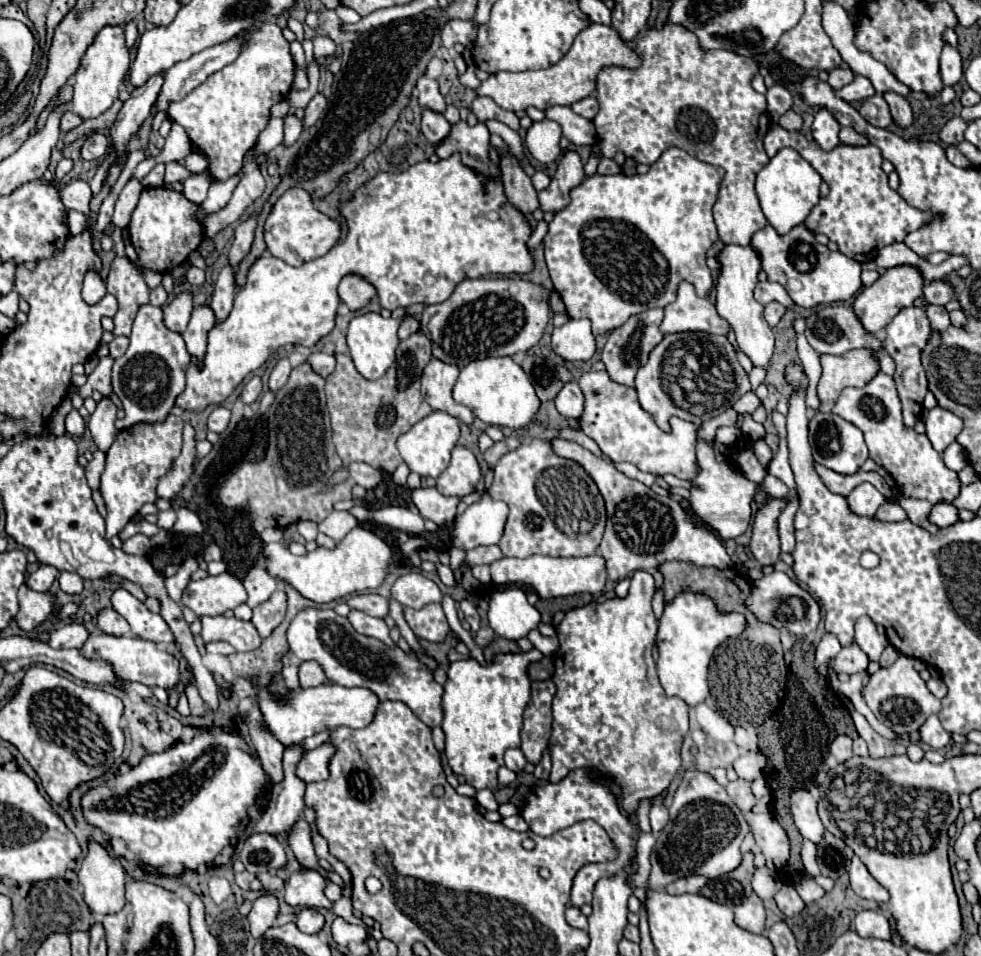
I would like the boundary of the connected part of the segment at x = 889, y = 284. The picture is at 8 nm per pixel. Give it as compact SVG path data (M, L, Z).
M916 266L888 268L884 274L880 274L880 278L872 286L858 292L858 296L854 300L854 312L860 318L860 322L864 324L864 328L868 332L876 334L882 328L886 328L886 324L900 312L900 308L912 306L914 300L922 296L922 288L924 288L924 278Z

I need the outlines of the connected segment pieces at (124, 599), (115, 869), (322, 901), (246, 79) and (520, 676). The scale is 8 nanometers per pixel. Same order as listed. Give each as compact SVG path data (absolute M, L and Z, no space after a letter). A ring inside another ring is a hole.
M116 588L112 594L114 610L124 616L132 632L144 640L152 642L172 642L174 636L160 614L152 614L140 600L136 600L128 590Z
M88 840L88 854L82 862L82 868L78 870L78 878L80 878L80 884L84 886L84 900L92 912L114 914L114 912L122 910L122 906L126 902L124 900L124 882L126 882L124 868L118 858L110 856L108 850L94 840Z
M296 870L286 882L286 902L290 906L306 906L306 908L330 908L332 902L324 898L326 878L316 870Z
M262 24L256 32L250 34L248 46L242 50L242 54L222 70L214 72L204 84L194 88L182 102L176 102L168 108L168 116L178 122L186 134L190 136L192 144L198 146L198 152L206 154L210 158L208 170L212 172L214 180L228 180L238 174L242 168L244 154L254 146L258 134L266 128L270 120L270 108L272 104L284 100L292 88L294 80L294 62L290 56L290 44L282 36L282 28L278 24Z
M532 648L528 652L496 654L496 658L492 658L492 662L486 666L474 658L458 660L448 666L448 680L444 684L442 696L446 758L454 774L464 776L476 792L484 788L498 788L496 772L504 764L504 750L520 746L522 714L530 700L532 686L532 680L528 678L528 666L540 660L542 652Z

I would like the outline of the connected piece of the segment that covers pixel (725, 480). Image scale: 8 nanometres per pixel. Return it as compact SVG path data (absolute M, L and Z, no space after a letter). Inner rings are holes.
M698 442L698 444L700 444L698 446L700 474L692 480L694 484L698 484L698 488L690 490L692 512L708 528L712 528L714 532L720 532L720 538L724 538L724 540L736 538L736 536L744 534L746 528L750 526L750 518L752 518L750 502L756 494L756 488L760 488L760 486L756 486L754 482L748 482L748 478L744 478L744 474L740 474L732 464L728 464L728 462L718 464L714 460L712 444L706 444L706 442Z

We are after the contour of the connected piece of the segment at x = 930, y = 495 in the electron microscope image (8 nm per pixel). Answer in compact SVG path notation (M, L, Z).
M878 370L878 374L864 388L846 388L836 400L832 412L864 432L870 458L890 472L902 494L924 498L932 504L938 504L940 500L952 500L958 494L958 474L944 466L940 454L932 448L924 434L916 434L914 430L904 428L902 406L892 376Z

